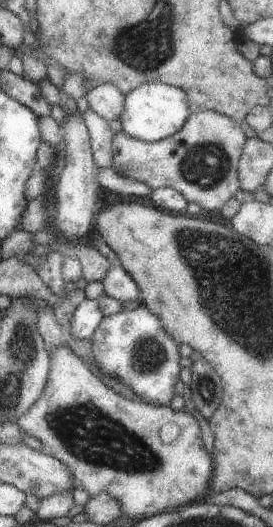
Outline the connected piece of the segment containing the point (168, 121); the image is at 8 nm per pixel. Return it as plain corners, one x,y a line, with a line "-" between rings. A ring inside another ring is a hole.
142,83
125,95
122,112
118,117
121,129
131,138
156,142
177,131
190,114
187,94
178,87
161,83

